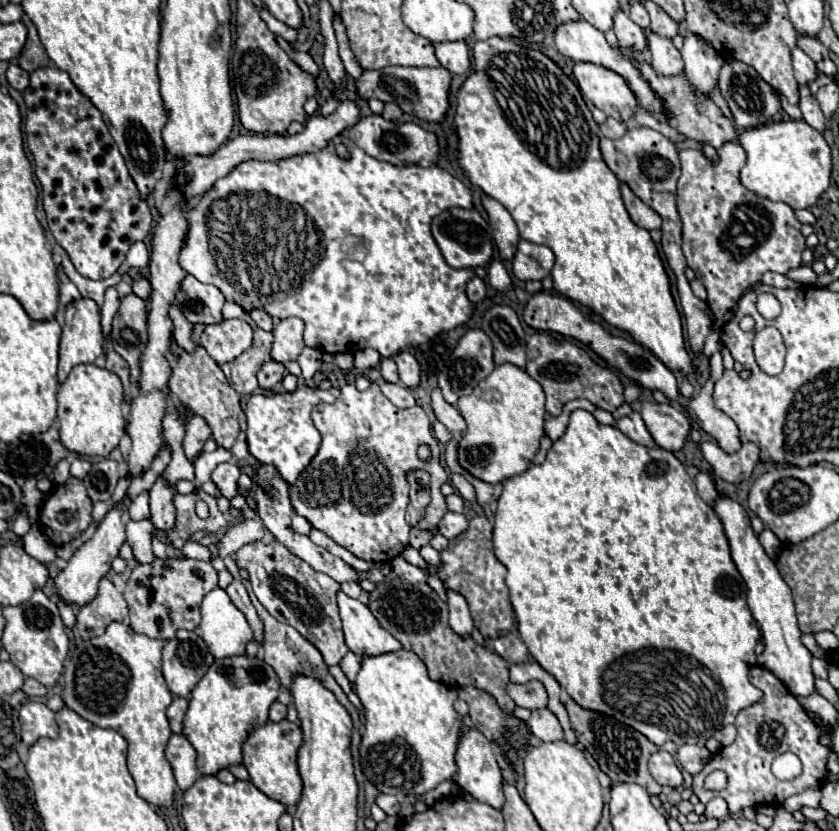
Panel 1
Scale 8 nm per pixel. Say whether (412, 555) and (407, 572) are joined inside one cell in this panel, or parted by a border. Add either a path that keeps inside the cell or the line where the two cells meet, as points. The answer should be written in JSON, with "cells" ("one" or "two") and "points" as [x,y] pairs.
{"cells":"two","points":[[400,555],[402,556],[402,558],[404,558],[404,560],[406,560],[406,562],[409,562],[414,566],[422,567],[426,572],[428,572]]}

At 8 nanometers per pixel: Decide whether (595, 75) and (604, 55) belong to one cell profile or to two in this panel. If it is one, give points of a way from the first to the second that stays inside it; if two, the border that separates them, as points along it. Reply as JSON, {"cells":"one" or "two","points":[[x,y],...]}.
{"cells":"two","points":[[575,63],[579,61],[591,62],[592,64],[611,68],[614,72],[621,74],[628,81],[634,94],[636,94],[639,107]]}

